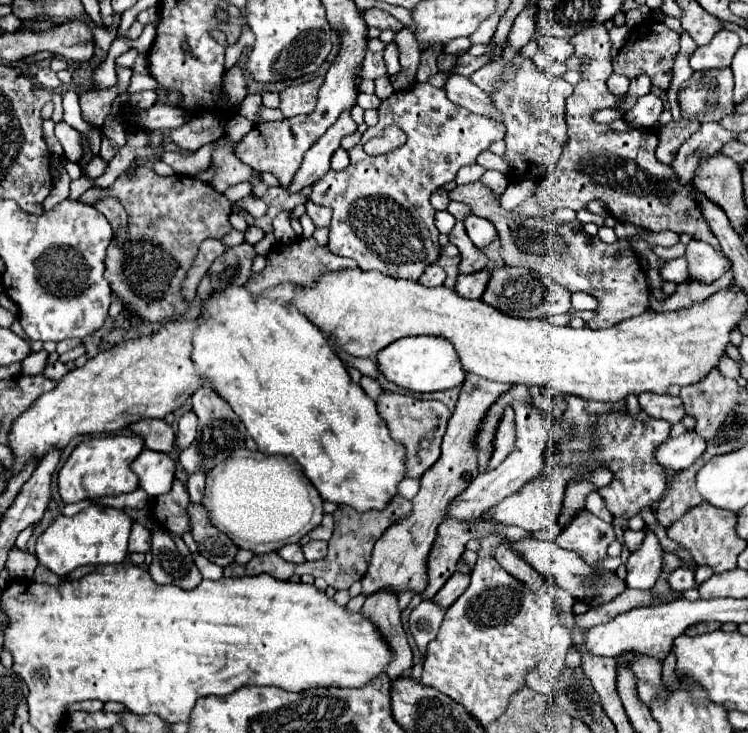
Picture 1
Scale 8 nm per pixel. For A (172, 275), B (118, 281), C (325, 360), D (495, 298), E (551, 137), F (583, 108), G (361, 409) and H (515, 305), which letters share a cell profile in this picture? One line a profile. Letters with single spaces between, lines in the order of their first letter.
A B
C G
D H
E
F

